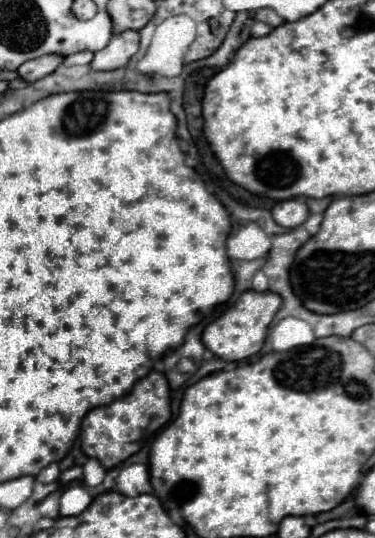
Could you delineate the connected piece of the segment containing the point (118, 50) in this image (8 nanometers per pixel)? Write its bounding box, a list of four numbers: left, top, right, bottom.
[89,30,139,70]

